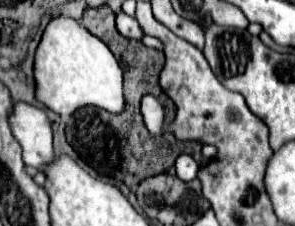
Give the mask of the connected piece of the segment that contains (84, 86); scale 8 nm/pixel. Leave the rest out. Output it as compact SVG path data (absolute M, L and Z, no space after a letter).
M54 16L48 22L34 56L34 82L36 100L64 120L68 120L80 106L100 106L114 114L124 108L122 68L118 60L100 38L92 36L74 18Z

